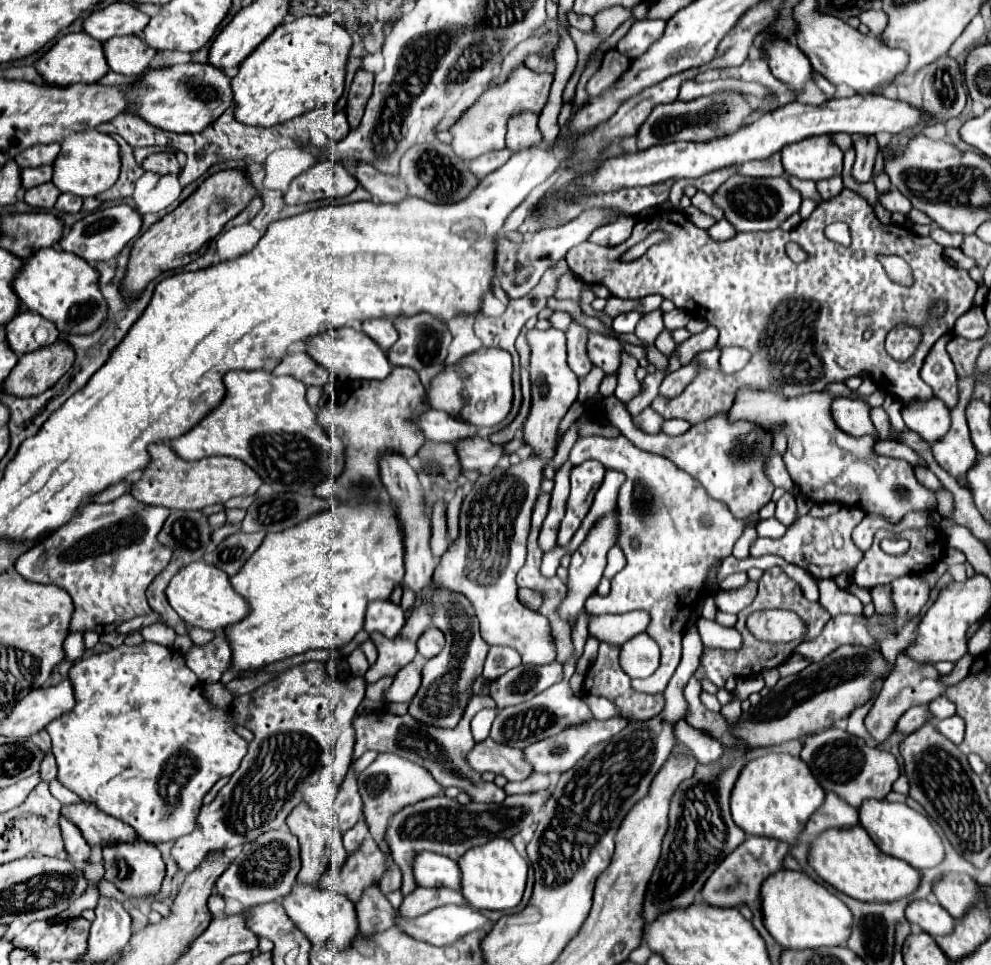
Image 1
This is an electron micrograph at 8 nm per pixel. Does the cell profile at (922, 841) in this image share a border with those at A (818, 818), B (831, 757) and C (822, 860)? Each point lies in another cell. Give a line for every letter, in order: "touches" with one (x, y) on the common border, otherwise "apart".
A: touches (859, 816)
B: touches (871, 798)
C: touches (884, 851)

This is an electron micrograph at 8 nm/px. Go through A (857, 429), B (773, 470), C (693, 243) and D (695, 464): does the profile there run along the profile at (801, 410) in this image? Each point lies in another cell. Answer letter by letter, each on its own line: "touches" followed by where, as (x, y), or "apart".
A: touches (841, 429)
B: touches (788, 473)
C: touches (770, 389)
D: touches (751, 422)

